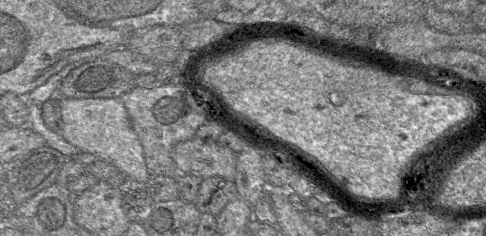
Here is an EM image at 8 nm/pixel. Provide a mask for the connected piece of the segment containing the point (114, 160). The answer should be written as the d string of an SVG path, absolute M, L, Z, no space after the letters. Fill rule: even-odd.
M62 98L62 136L79 149L98 155L133 179L147 183L148 172L142 144L134 131L122 98Z

